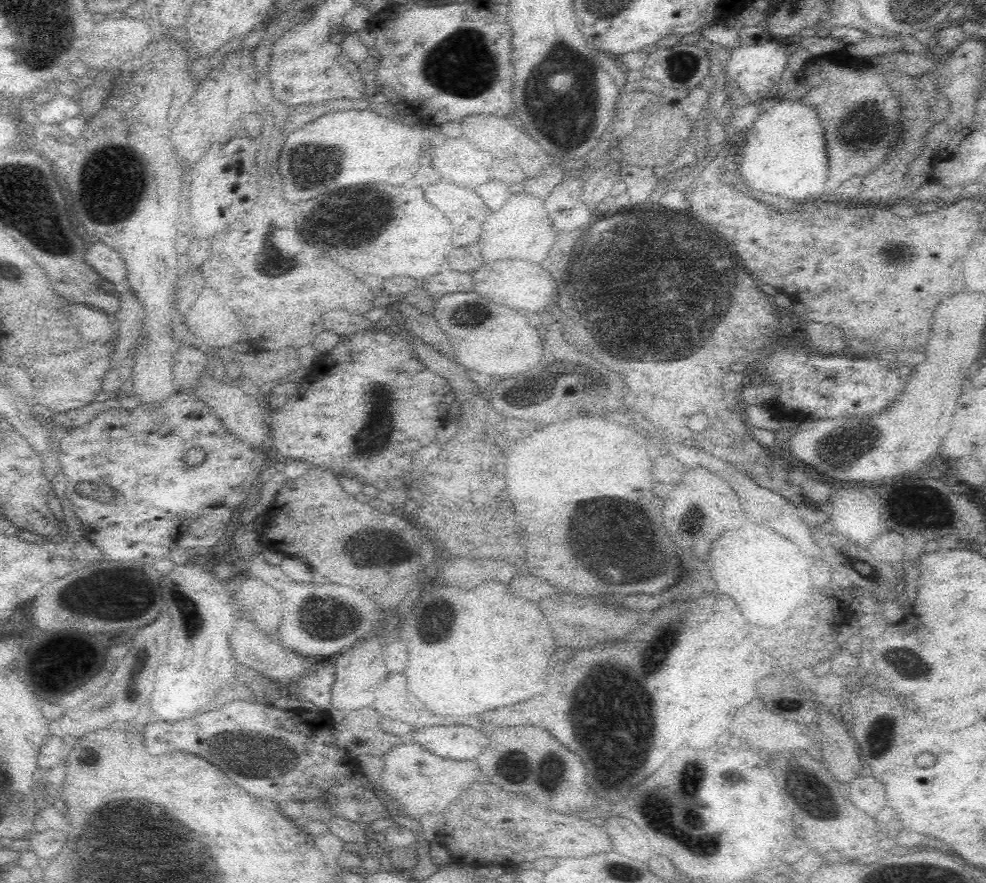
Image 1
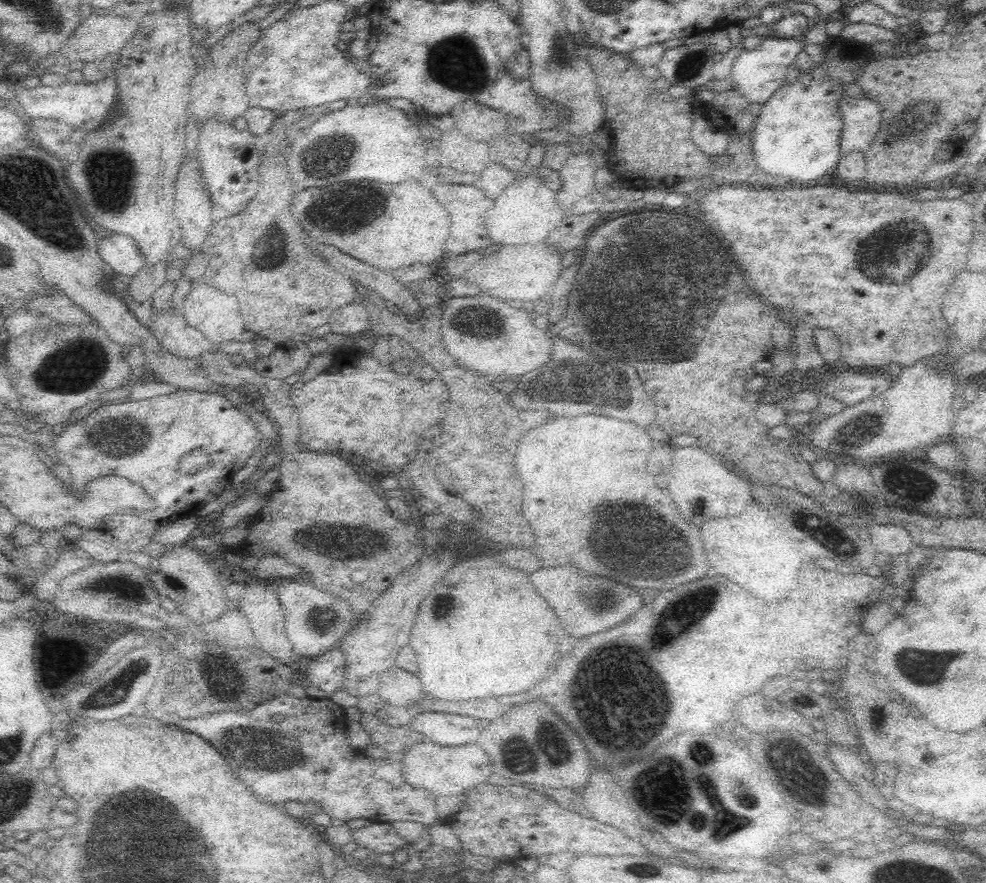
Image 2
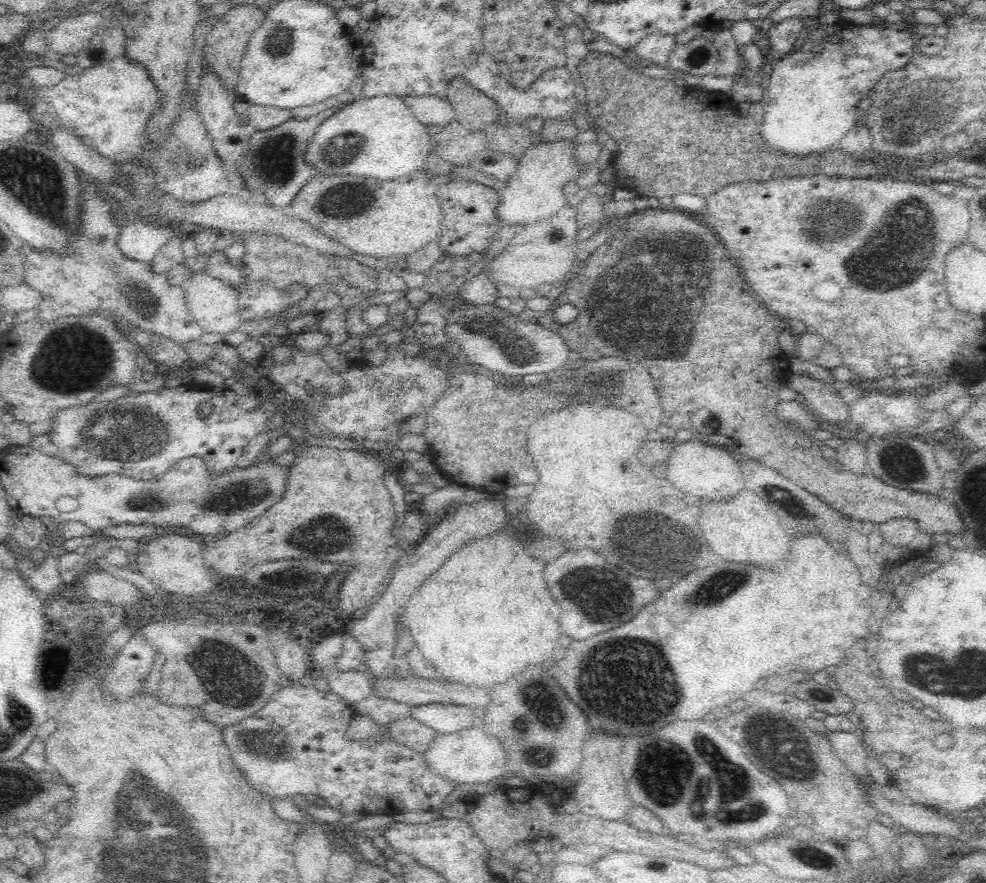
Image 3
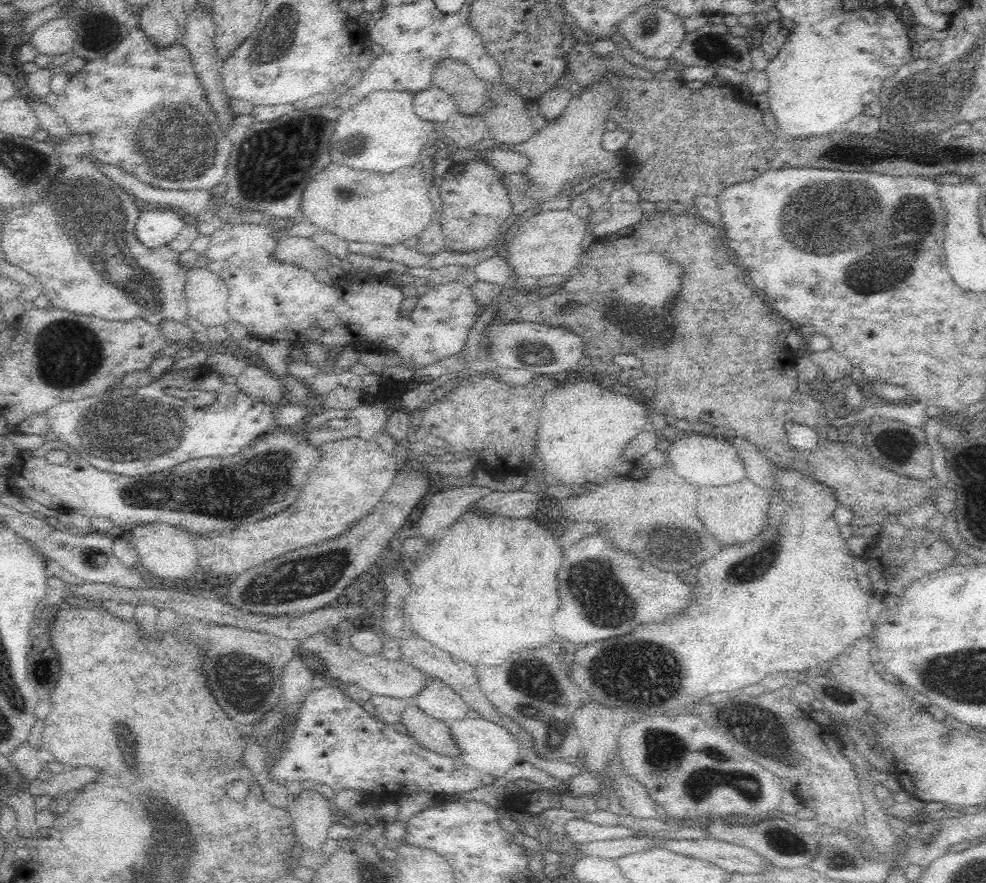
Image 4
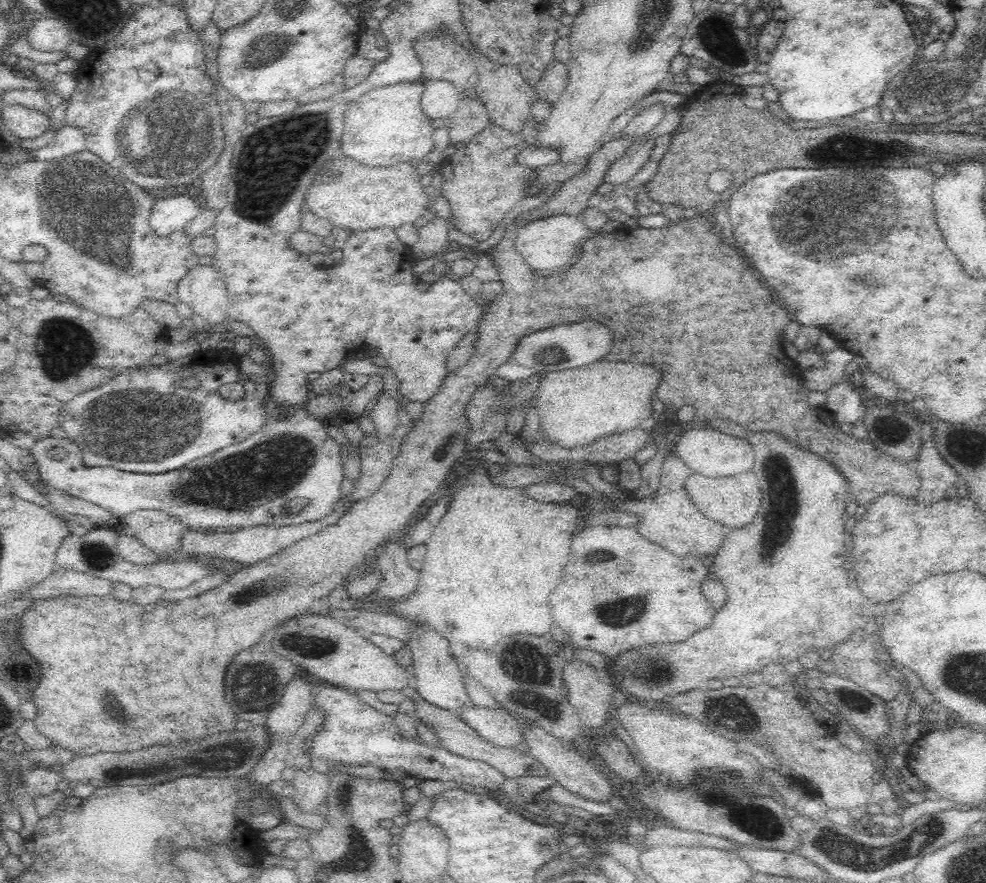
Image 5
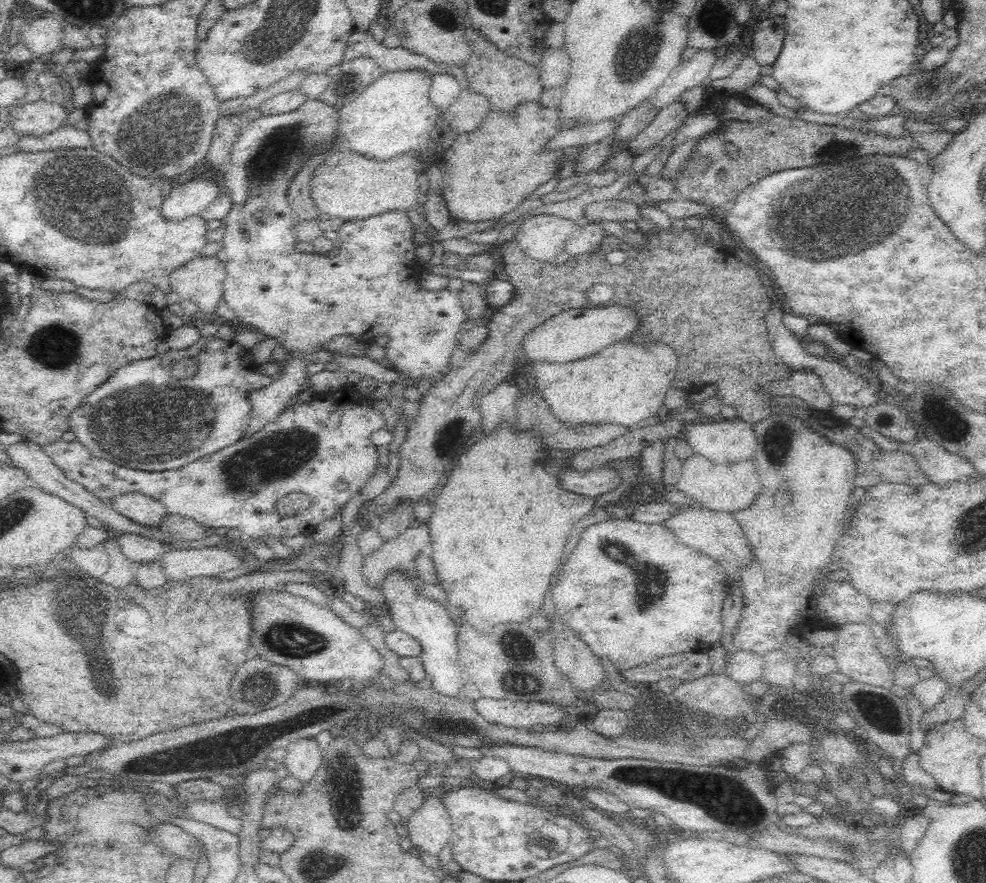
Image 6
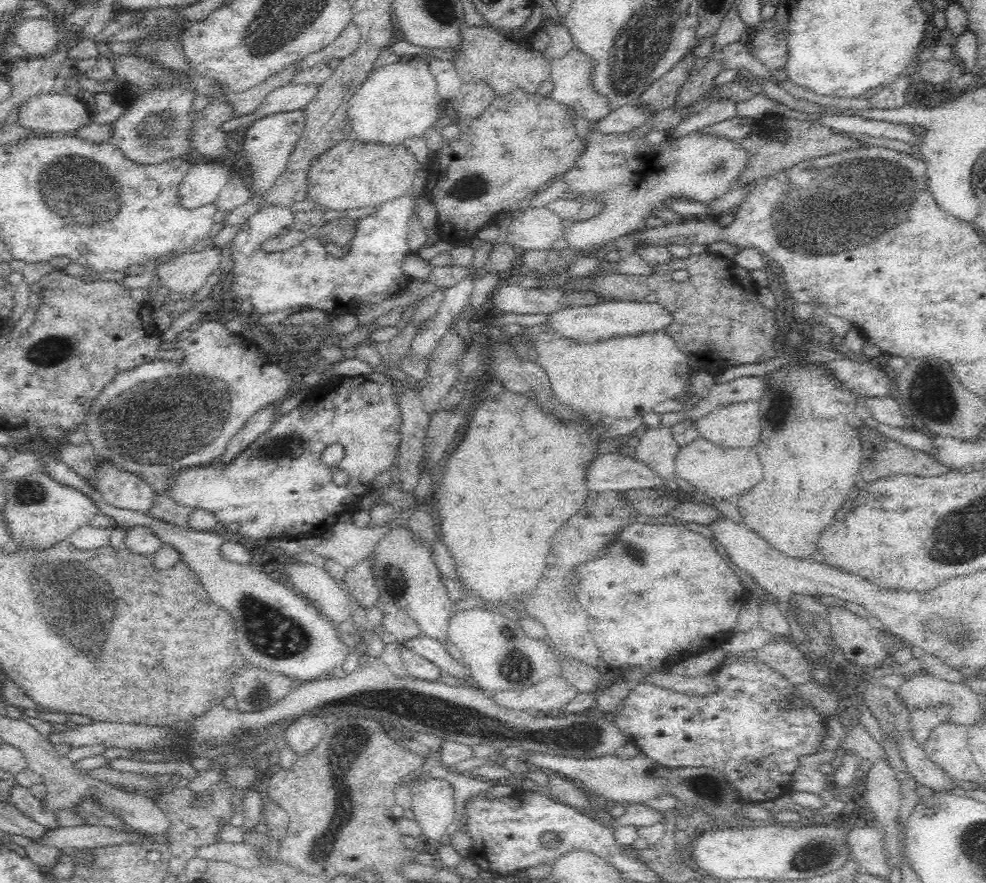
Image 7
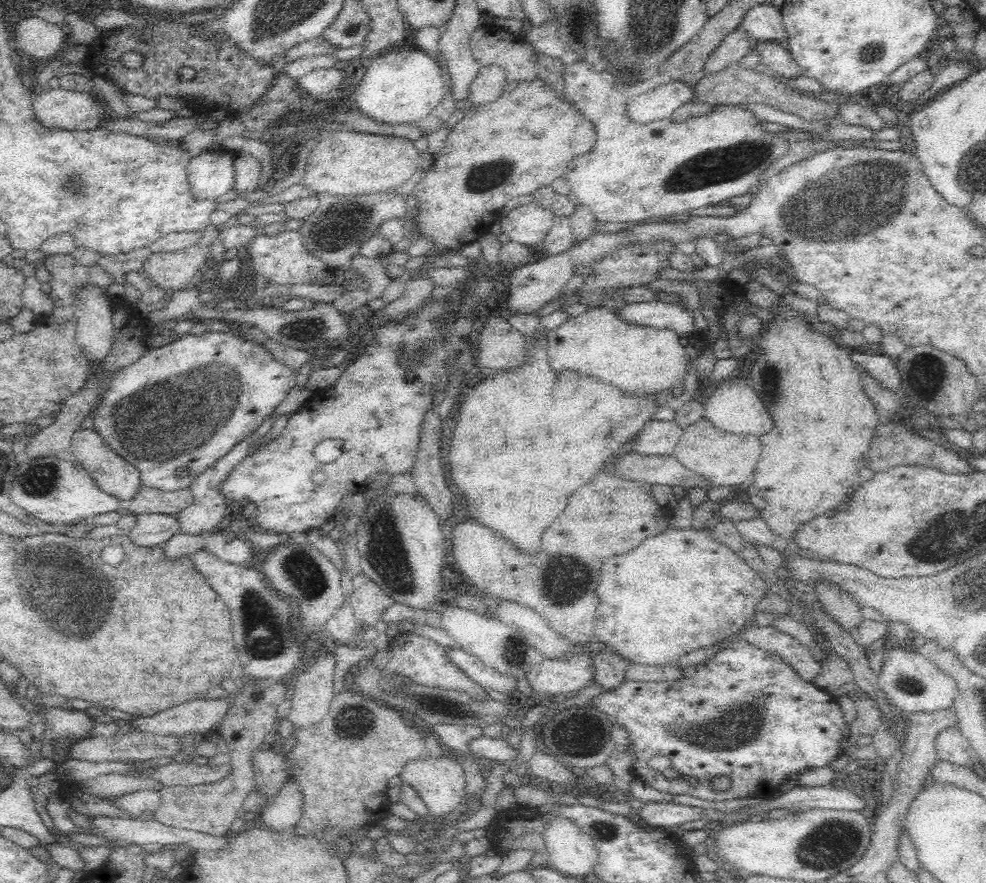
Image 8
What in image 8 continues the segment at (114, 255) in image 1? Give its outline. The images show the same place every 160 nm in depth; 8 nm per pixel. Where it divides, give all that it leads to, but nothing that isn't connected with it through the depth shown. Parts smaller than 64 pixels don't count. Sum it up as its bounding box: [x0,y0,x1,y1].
[187,148,236,201]

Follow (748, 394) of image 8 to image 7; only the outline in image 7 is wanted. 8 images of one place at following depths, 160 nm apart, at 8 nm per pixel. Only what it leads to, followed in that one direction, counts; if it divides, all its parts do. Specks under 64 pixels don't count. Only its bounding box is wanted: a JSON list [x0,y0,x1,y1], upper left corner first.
[694,402,761,449]

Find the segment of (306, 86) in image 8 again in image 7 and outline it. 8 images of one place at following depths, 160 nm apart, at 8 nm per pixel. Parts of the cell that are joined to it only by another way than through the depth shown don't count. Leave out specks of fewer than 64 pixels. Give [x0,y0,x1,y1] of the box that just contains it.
[223,82,318,132]

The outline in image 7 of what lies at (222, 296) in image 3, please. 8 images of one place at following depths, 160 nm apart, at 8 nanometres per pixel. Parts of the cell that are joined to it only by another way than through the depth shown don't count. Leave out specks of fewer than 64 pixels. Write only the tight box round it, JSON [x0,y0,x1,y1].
[155,247,221,298]

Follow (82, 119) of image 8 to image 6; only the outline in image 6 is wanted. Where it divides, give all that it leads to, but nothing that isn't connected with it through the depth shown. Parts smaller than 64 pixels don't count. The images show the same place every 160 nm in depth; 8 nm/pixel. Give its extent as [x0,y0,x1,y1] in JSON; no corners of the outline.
[9,99,70,137]

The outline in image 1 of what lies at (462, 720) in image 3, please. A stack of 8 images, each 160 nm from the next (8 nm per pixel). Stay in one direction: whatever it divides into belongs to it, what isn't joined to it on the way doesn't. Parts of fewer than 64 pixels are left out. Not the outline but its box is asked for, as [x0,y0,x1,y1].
[410,726,488,760]

